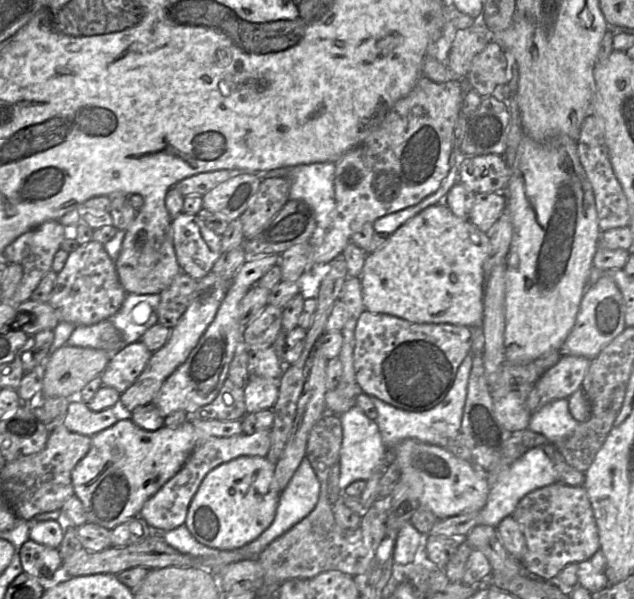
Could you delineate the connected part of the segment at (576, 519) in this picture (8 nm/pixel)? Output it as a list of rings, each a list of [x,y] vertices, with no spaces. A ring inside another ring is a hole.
[[[555,482],[525,495],[512,514],[526,539],[527,550],[520,560],[524,570],[531,576],[555,582],[557,575],[570,563],[589,560],[599,549],[598,527],[587,491],[583,486],[568,486]]]

